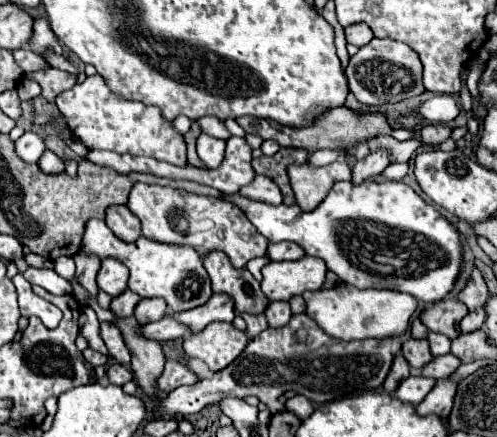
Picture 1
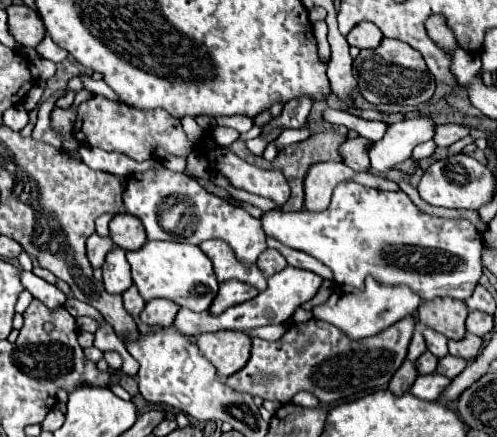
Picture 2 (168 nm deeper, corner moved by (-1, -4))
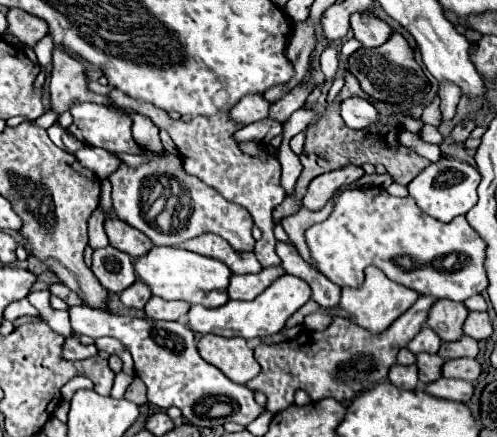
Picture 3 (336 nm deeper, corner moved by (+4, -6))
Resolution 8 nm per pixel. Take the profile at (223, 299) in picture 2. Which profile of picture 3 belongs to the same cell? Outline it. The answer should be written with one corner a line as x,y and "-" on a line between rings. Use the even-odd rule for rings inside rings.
277,266
277,268
263,268
259,274
231,276
227,294
233,300
253,300
257,294
261,294
281,274
285,274
285,270
281,266

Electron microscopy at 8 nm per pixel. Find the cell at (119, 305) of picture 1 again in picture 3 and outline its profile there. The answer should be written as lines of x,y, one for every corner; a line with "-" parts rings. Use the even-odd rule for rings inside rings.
139,280
121,292
121,302
123,302
127,308
143,310
143,306
147,304
149,298
151,298
149,288
145,288
145,284
141,284

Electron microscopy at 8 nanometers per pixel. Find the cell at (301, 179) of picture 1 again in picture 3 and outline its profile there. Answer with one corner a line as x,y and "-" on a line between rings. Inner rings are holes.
349,164
349,166
343,166
341,170
325,172
325,174
313,178
307,188
307,194
303,198
303,206
309,210
321,210
339,186
351,184
361,176
363,176
363,168

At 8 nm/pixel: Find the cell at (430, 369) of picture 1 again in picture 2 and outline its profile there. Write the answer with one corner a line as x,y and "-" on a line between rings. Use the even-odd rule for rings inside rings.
448,354
448,356
440,358
436,372
442,374
442,376
448,376
448,378
456,378
456,376
466,368
466,364
468,364
468,360
456,358
456,356
450,356
450,354

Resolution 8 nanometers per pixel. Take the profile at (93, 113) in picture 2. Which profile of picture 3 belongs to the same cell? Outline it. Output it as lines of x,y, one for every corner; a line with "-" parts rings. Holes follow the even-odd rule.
75,104
71,108
73,124
69,134
87,146
99,146
109,152
139,154
143,148
131,134
131,118
99,104

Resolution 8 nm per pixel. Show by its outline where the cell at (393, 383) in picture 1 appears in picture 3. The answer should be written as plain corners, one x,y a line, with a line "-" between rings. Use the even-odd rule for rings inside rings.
395,364
389,372
389,382
401,390
415,390
419,386
419,378
417,378
417,366
401,366

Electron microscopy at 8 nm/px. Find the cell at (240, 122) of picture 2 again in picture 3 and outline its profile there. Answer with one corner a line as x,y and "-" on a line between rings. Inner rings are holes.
245,96
241,98
231,110
229,116
241,126
253,124
257,120
267,118
267,110
269,110
269,102
263,96

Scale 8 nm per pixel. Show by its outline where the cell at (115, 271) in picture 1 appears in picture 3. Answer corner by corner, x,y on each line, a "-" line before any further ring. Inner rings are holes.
107,246
93,252
93,274
109,292
123,292
131,286
137,276
133,272
131,256
123,254
121,250

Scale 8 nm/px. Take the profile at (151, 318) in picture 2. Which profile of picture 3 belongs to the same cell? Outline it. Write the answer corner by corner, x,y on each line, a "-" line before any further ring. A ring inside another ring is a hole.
151,296
151,300
145,306
145,314
151,320
181,320
191,304
185,302
169,302
159,296

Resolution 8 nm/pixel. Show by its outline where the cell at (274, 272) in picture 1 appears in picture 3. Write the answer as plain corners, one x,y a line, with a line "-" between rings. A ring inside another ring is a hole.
283,274
279,276
263,294
259,294
255,300
251,302
239,302
239,300
229,300
227,304
209,310
205,306
191,306
191,310
187,312
187,326
193,332
199,334
219,334
219,336
241,336
245,340
249,338
265,338
265,336
273,336
277,334
287,318
297,312
307,300
311,298
311,286
293,276
293,274

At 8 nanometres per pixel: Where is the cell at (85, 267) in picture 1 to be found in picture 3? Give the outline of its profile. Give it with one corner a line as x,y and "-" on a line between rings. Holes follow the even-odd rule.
97,208
97,210
93,212
93,216
89,218
89,246
91,246
93,250
109,246
109,238
107,238
107,234
105,234
105,230
103,230
105,218
107,218
107,214
103,214
99,208

